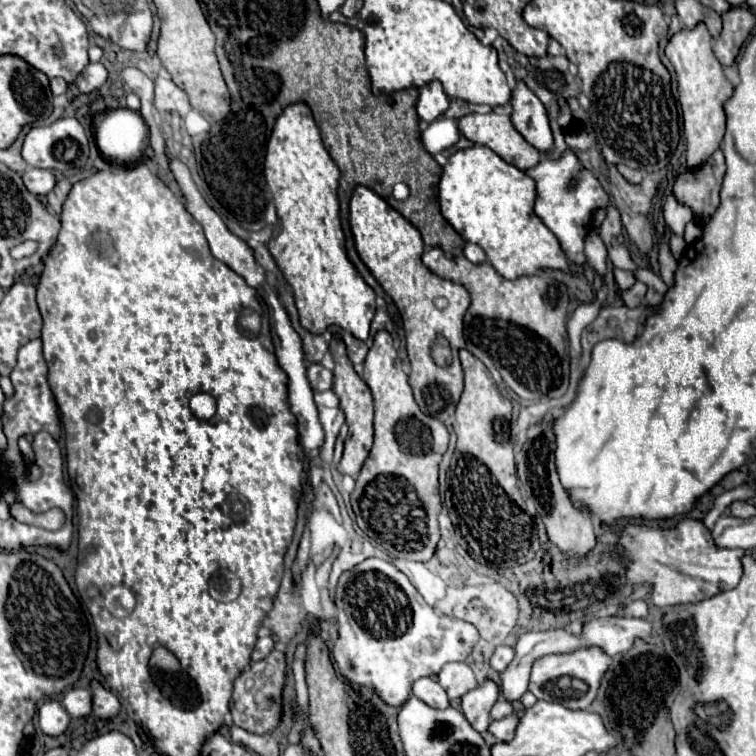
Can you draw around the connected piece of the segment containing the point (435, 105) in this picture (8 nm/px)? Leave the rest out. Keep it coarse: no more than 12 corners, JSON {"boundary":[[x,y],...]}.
{"boundary":[[439,81],[421,89],[417,113],[423,121],[439,119],[449,107]]}

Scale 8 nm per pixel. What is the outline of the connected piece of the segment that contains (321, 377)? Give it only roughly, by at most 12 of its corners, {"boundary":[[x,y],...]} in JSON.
{"boundary":[[313,363],[307,377],[313,389],[331,389],[333,373]]}

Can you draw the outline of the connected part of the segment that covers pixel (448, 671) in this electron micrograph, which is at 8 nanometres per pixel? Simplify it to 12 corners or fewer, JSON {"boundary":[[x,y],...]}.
{"boundary":[[445,663],[437,679],[451,701],[477,687],[467,663]]}

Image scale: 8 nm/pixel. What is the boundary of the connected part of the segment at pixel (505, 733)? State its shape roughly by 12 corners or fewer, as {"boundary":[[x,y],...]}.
{"boundary":[[517,715],[493,721],[489,731],[501,739],[511,741],[519,725]]}

